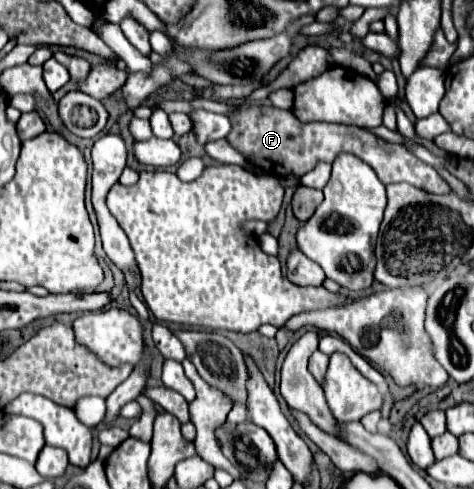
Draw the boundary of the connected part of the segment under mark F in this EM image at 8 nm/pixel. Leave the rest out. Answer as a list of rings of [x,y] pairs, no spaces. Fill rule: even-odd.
[[[242,106],[240,112],[230,116],[234,128],[228,136],[230,144],[240,152],[256,158],[256,164],[262,172],[272,176],[296,174],[304,176],[318,162],[334,162],[338,152],[354,152],[360,160],[370,164],[382,184],[392,182],[408,182],[432,194],[450,194],[452,188],[448,182],[428,164],[418,160],[412,152],[408,152],[402,144],[390,144],[364,128],[344,126],[344,124],[328,124],[328,122],[300,122],[290,110],[280,110],[272,106]]]

